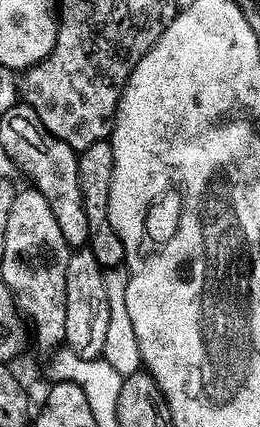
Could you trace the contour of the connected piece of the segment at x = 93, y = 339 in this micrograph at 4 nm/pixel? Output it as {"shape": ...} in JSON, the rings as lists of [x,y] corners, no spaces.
{"shape":[[[85,245],[73,250],[66,265],[66,347],[83,358],[99,359],[105,354],[108,330],[112,327],[112,299],[108,296],[105,268],[94,257],[92,248]]]}

